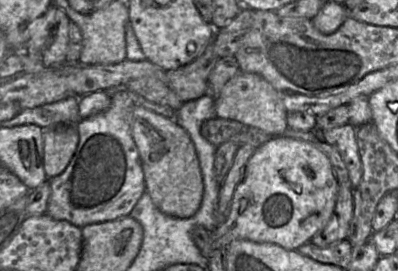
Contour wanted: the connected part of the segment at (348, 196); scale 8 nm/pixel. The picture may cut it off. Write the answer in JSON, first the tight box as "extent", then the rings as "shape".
{"extent":[310,184,353,247],"shape":[[[339,184],[332,217],[326,226],[312,237],[310,242],[318,247],[327,247],[347,239],[353,212],[353,188],[351,184]]]}

